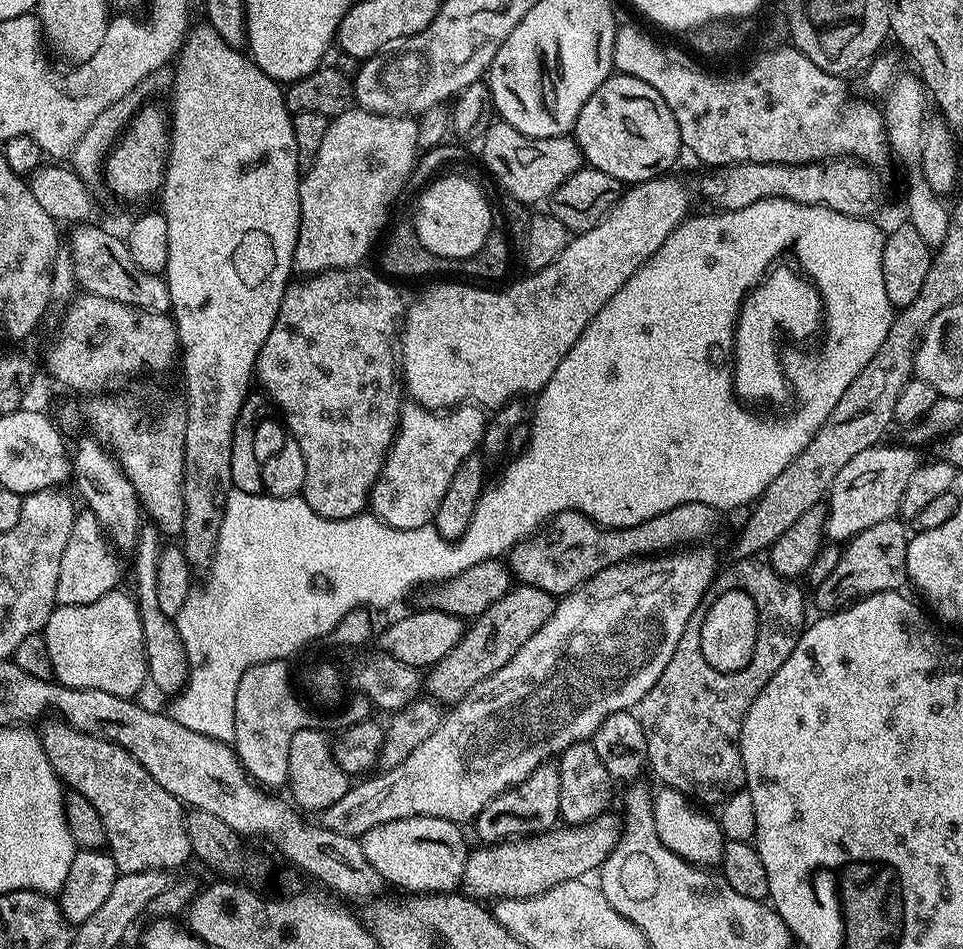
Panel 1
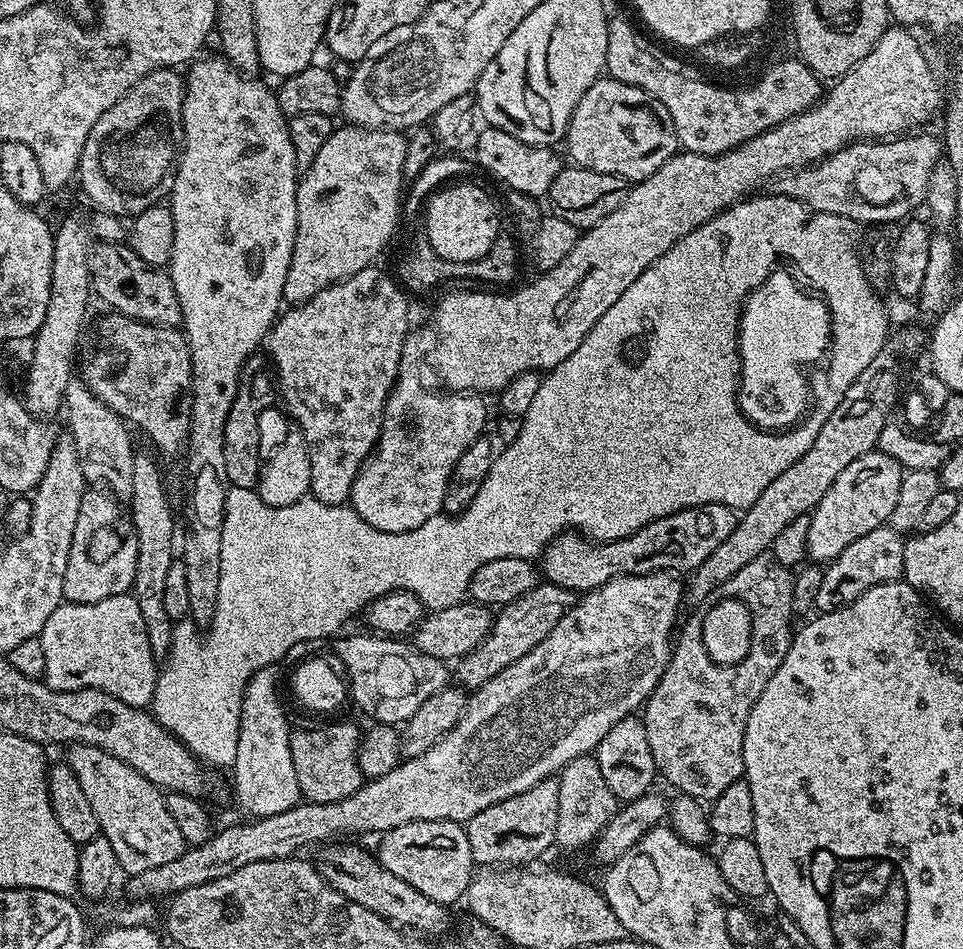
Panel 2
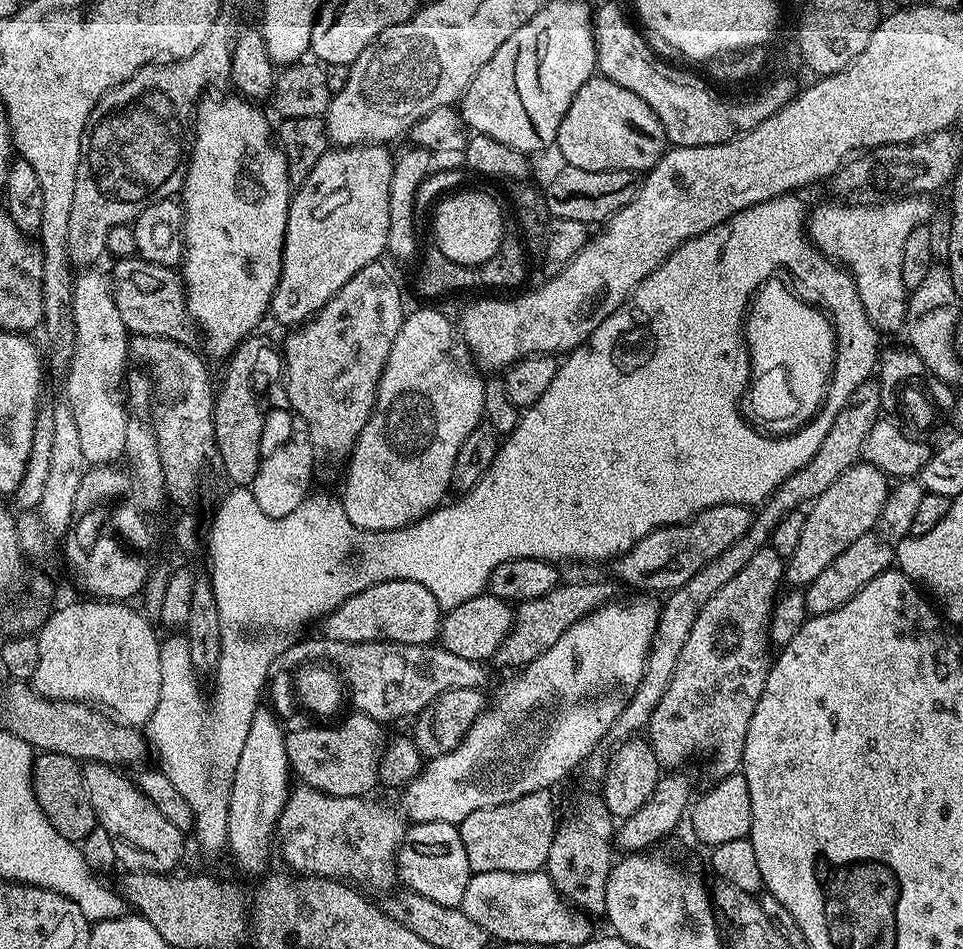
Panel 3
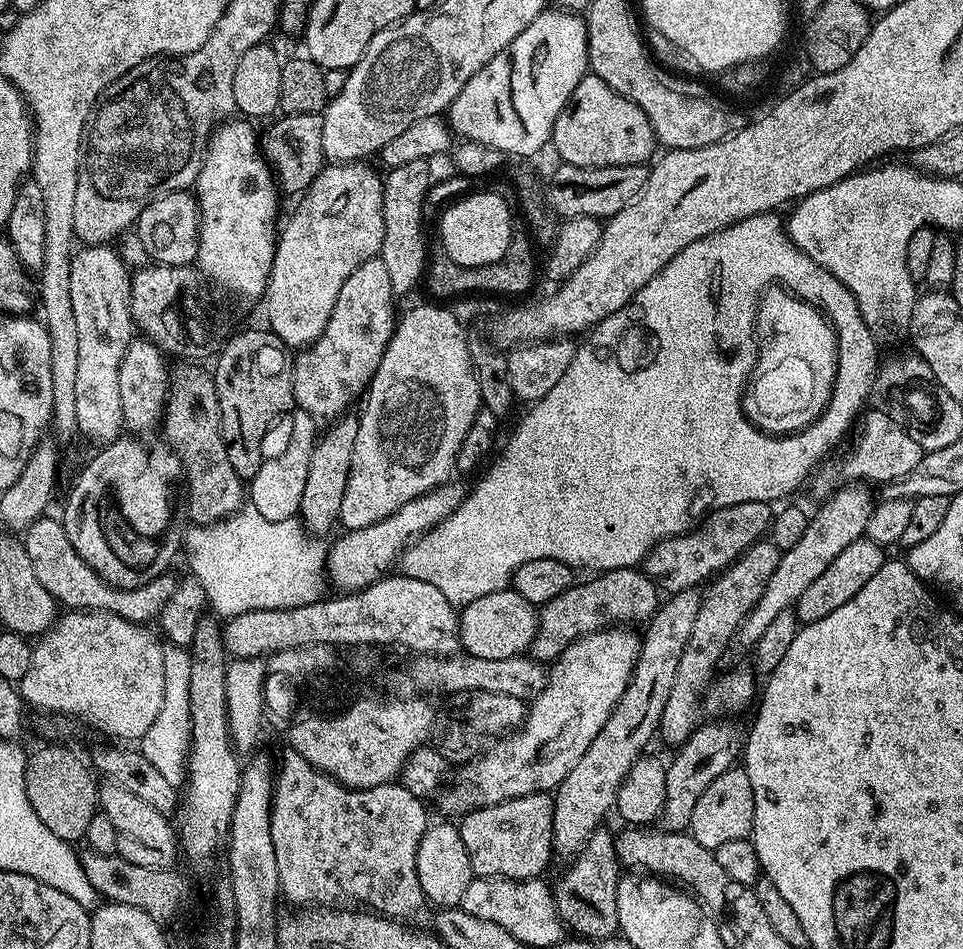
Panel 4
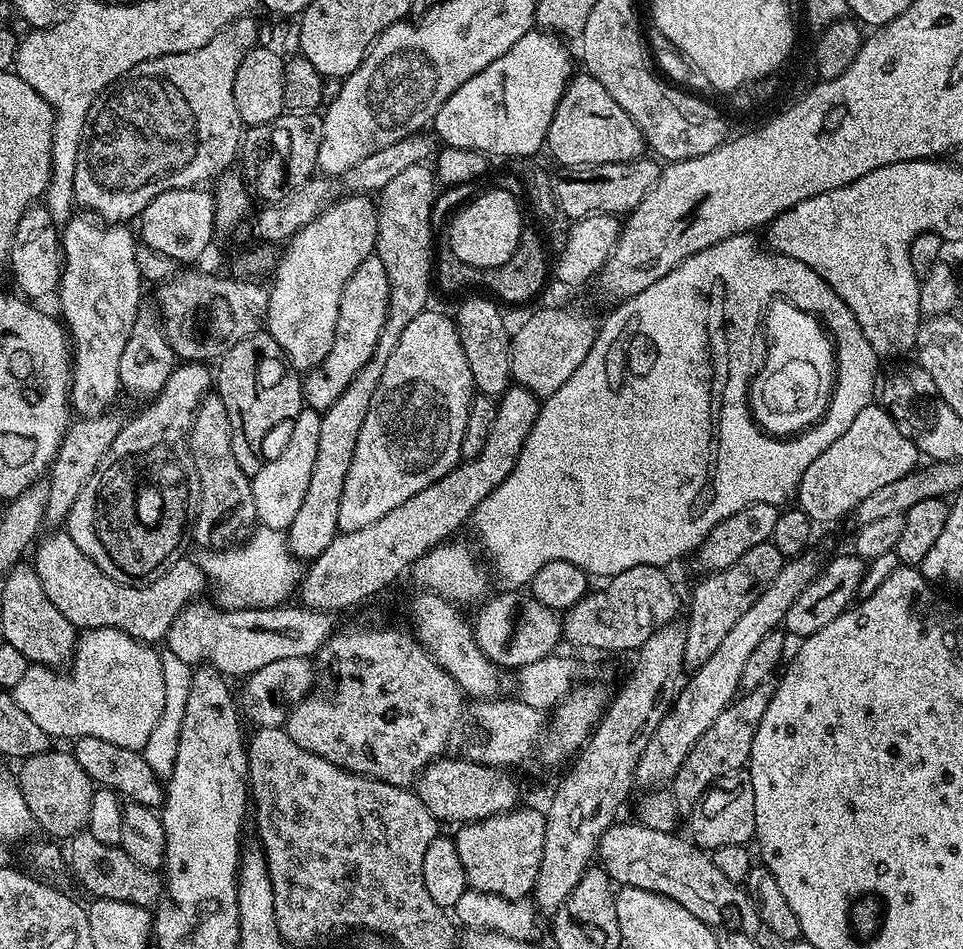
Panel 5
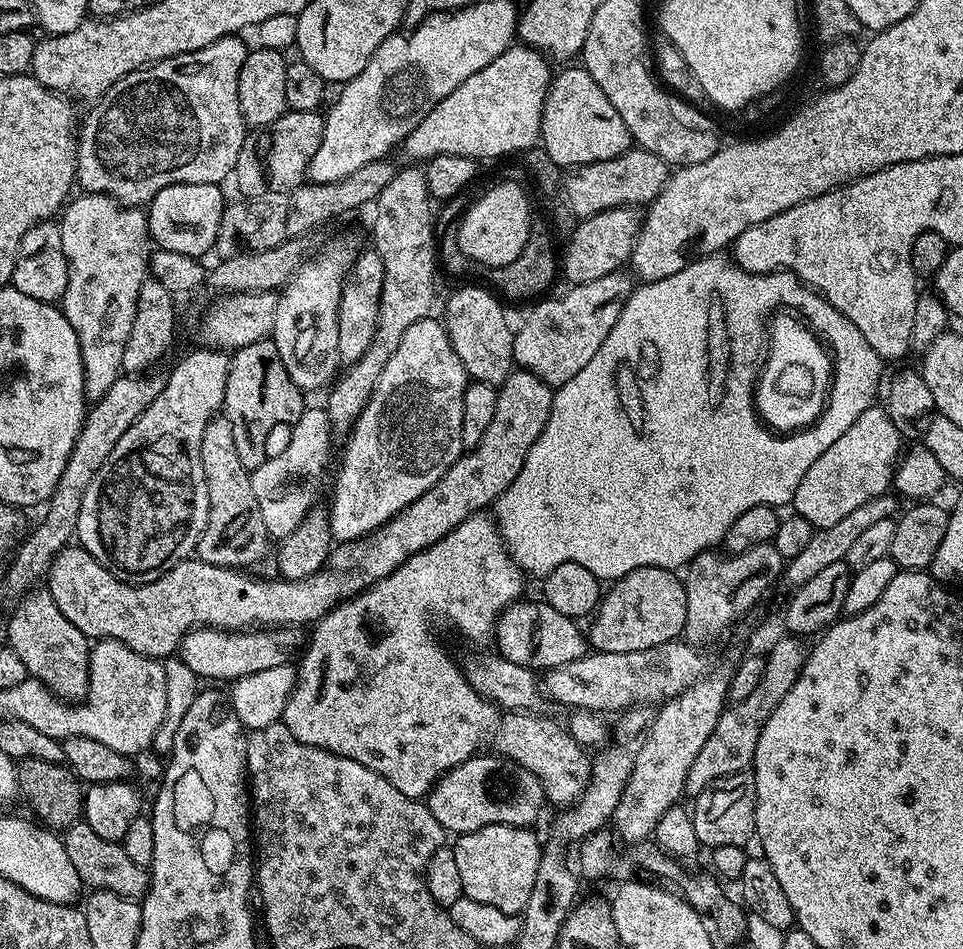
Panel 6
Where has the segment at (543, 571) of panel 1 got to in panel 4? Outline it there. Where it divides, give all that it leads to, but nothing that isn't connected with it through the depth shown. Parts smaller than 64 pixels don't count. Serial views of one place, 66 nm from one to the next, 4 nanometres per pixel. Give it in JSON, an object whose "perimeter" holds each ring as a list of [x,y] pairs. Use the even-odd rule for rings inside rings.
{"perimeter":[[[738,502],[738,506],[710,512],[685,536],[661,540],[642,562],[642,570],[668,594],[703,585],[703,580],[711,581],[729,568],[750,545],[761,543],[771,529],[773,515],[769,502]]]}

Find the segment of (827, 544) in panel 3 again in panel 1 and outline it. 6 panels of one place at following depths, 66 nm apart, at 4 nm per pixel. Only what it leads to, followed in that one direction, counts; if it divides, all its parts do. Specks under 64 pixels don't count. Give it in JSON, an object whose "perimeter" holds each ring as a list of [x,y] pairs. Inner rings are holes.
{"perimeter":[[[877,445],[856,454],[842,466],[826,497],[828,517],[824,535],[832,542],[847,542],[862,530],[878,526],[878,522],[893,519],[899,513],[900,499],[914,470],[920,465],[915,452],[904,446]]]}

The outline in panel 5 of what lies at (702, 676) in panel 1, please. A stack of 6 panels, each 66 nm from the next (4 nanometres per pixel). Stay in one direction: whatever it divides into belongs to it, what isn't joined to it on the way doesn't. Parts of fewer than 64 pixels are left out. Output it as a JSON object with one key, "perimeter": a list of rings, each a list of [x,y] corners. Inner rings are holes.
{"perimeter":[[[769,542],[754,546],[754,550],[746,550],[746,554],[742,554],[734,566],[726,566],[726,570],[710,572],[700,578],[704,580],[697,582],[692,592],[692,605],[686,615],[688,629],[684,662],[689,669],[700,668],[702,662],[706,662],[706,658],[718,650],[722,638],[730,634],[734,622],[738,622],[738,618],[742,618],[742,614],[746,614],[746,610],[758,602],[758,594],[762,594],[762,590],[766,590],[766,586],[778,578],[778,570],[782,570],[785,562],[784,555]]]}

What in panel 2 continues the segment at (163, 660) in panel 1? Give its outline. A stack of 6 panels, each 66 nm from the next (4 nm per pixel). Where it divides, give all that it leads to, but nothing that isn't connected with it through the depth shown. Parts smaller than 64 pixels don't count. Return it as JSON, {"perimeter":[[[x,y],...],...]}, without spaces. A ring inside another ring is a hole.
{"perimeter":[[[142,454],[134,455],[134,486],[130,497],[130,519],[136,527],[138,538],[138,566],[134,570],[134,582],[131,595],[136,597],[138,610],[142,614],[142,623],[146,626],[146,638],[150,638],[150,650],[157,662],[163,661],[172,645],[173,620],[166,614],[166,605],[162,602],[162,593],[166,587],[166,570],[174,562],[172,547],[178,544],[178,520],[172,517],[172,508],[168,505],[168,496],[164,493],[164,482],[155,462]]]}

